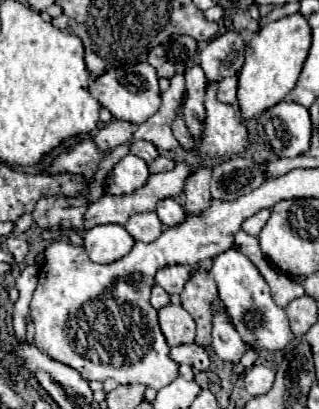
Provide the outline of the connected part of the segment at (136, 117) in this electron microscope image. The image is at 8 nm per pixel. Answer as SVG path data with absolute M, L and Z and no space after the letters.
M147 62L127 66L121 70L111 70L111 72L99 76L97 80L91 82L89 92L103 108L107 108L113 114L113 118L127 120L133 124L143 124L149 116L153 116L157 112L157 108L161 104L159 76L157 76L155 68L151 68L151 64L147 64Z

